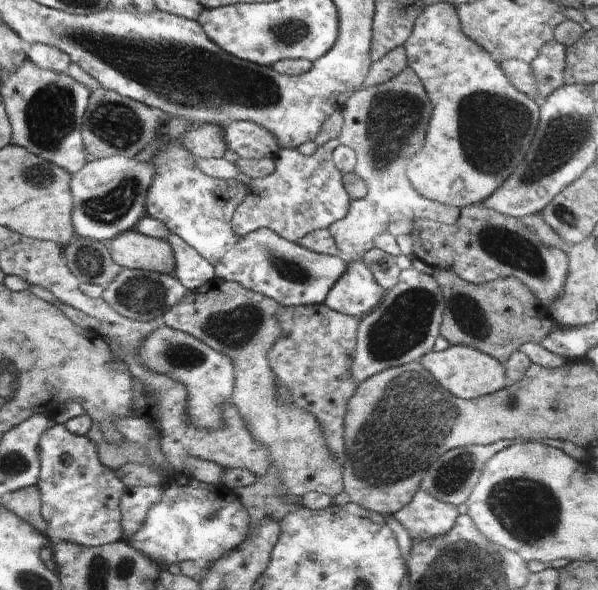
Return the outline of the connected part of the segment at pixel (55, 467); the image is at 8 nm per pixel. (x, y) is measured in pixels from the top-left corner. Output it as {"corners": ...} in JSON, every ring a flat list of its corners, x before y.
{"corners":[[57,423,41,436,40,454,41,472,37,485,41,488,42,500,45,501,45,507,42,508,42,516,45,516,45,519,49,522,49,531,44,533,45,536,48,537,52,543,66,541,79,544,83,547,98,547,104,544,112,544,114,542,122,541,124,538,121,527,122,516,120,514,120,498,122,498,122,494,124,494,126,486,123,484,120,478,116,476,116,470,102,466,102,462,100,462,100,458,98,458,98,448,96,448,96,444,94,444,92,440,88,440,88,436,76,436,71,432,68,432,68,430,66,430,66,426,64,426,64,423]]}

